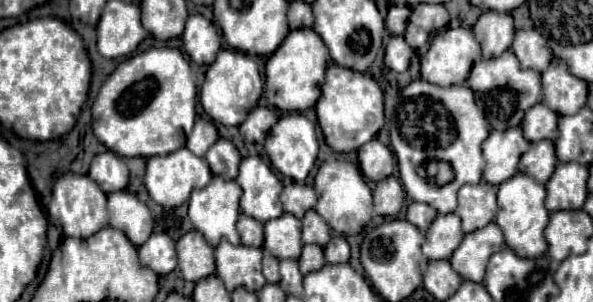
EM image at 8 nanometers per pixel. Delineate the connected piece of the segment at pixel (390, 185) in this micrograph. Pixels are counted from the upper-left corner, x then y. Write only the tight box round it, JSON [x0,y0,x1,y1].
[373,176,405,216]

